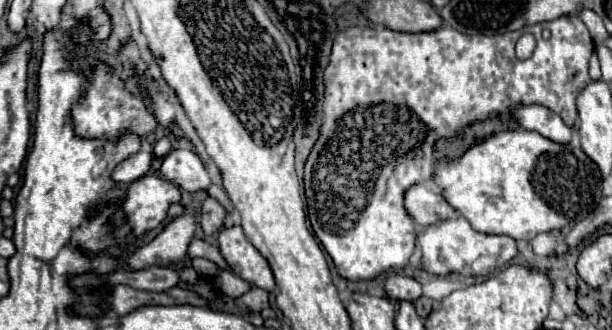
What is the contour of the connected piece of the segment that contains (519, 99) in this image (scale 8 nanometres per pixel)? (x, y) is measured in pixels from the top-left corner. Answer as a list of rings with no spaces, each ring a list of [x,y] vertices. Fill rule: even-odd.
[[[561,16],[547,24],[547,28],[551,30],[549,40],[541,36],[543,24],[529,28],[537,38],[537,48],[527,60],[515,56],[515,42],[523,30],[497,36],[467,36],[449,26],[417,34],[349,26],[337,32],[329,66],[325,68],[321,138],[317,138],[305,162],[305,196],[313,232],[343,278],[369,280],[389,268],[403,268],[409,262],[415,252],[417,224],[405,214],[405,190],[417,182],[433,180],[437,164],[433,148],[437,140],[461,140],[463,128],[471,122],[495,118],[501,110],[511,110],[513,106],[539,104],[557,112],[567,126],[575,124],[577,94],[585,82],[591,82],[587,66],[593,54],[593,40],[579,16]],[[393,176],[395,188],[387,188]]]

